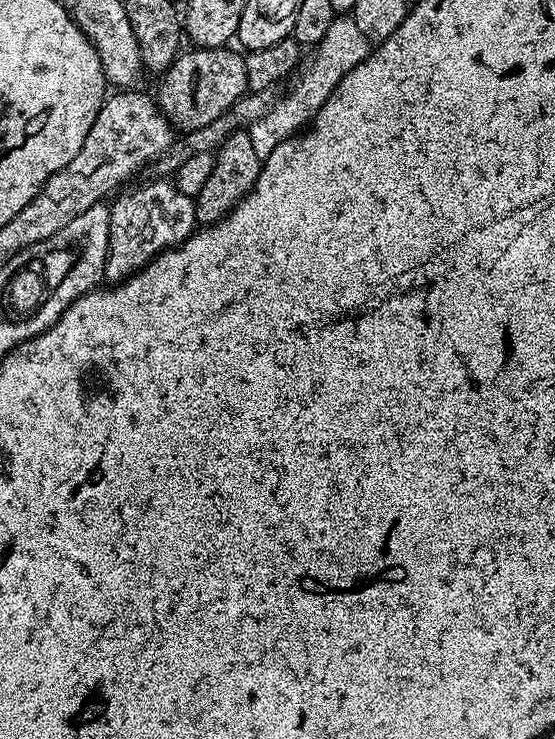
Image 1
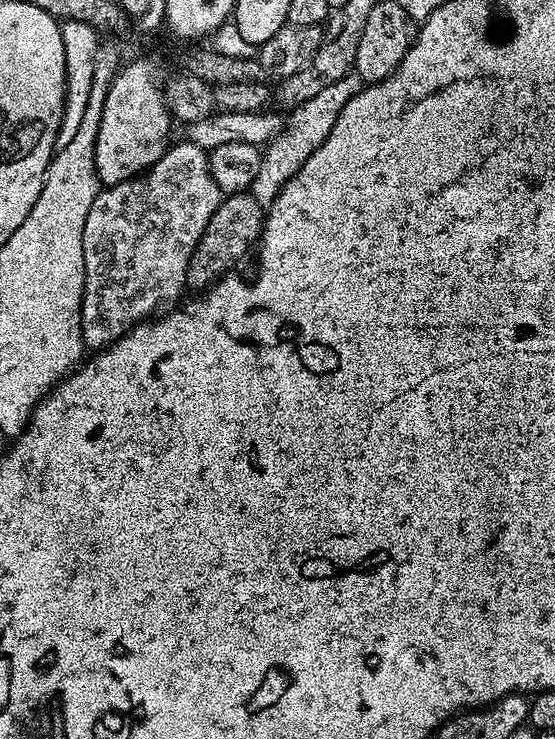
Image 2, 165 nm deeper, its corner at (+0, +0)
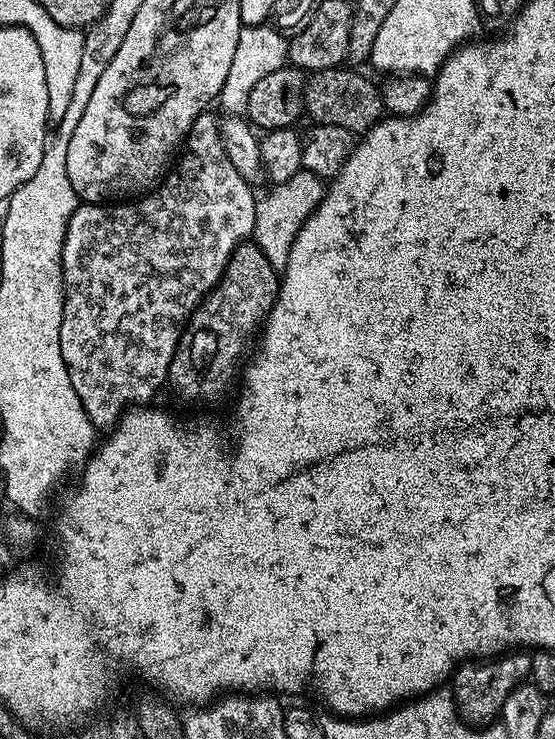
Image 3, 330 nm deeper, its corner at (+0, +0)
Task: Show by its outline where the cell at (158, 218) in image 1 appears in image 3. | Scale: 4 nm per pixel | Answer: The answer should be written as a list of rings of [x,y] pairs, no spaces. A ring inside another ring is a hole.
[[[204,111],[188,131],[188,139],[182,148],[182,155],[175,161],[174,167],[165,176],[163,184],[148,195],[133,199],[131,202],[101,202],[99,204],[81,203],[74,210],[68,223],[66,238],[62,246],[62,274],[64,275],[64,317],[60,331],[62,358],[66,362],[66,370],[70,374],[70,382],[97,430],[108,430],[133,406],[144,406],[156,396],[160,387],[165,387],[170,362],[176,353],[176,347],[188,319],[192,316],[205,296],[216,287],[222,278],[234,250],[239,244],[245,243],[254,230],[254,214],[256,213],[257,197],[252,196],[253,185],[247,184],[234,170],[234,162],[226,154],[226,146],[220,137],[220,120],[211,116],[211,111]]]

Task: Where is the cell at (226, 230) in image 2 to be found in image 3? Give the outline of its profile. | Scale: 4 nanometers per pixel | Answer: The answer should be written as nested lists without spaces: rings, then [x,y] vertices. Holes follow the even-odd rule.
[[[254,242],[239,244],[222,278],[194,309],[184,327],[170,362],[167,378],[170,388],[172,384],[173,390],[184,400],[212,400],[230,391],[232,383],[234,388],[242,372],[241,365],[245,363],[264,319],[270,314],[279,289],[277,269],[270,266],[259,246]]]

